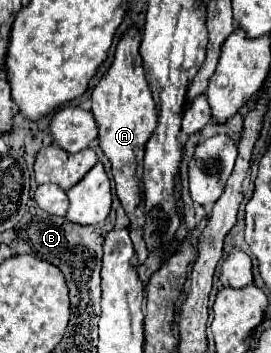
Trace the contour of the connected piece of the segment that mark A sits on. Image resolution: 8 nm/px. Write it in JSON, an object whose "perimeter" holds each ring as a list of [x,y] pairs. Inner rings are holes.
{"perimeter":[[[129,26],[129,30],[121,36],[117,48],[115,48],[115,58],[107,72],[101,76],[101,80],[93,88],[93,108],[91,112],[97,114],[97,124],[99,124],[99,144],[105,152],[105,156],[111,160],[113,166],[113,180],[117,188],[117,196],[131,218],[129,232],[131,240],[139,258],[139,264],[145,262],[147,250],[145,242],[141,238],[141,226],[145,224],[145,212],[137,210],[143,194],[141,194],[141,172],[143,172],[143,154],[145,154],[145,142],[153,134],[157,126],[157,102],[153,100],[153,92],[147,84],[145,72],[143,72],[143,62],[139,56],[139,44],[141,44],[141,30],[137,26]]]}

